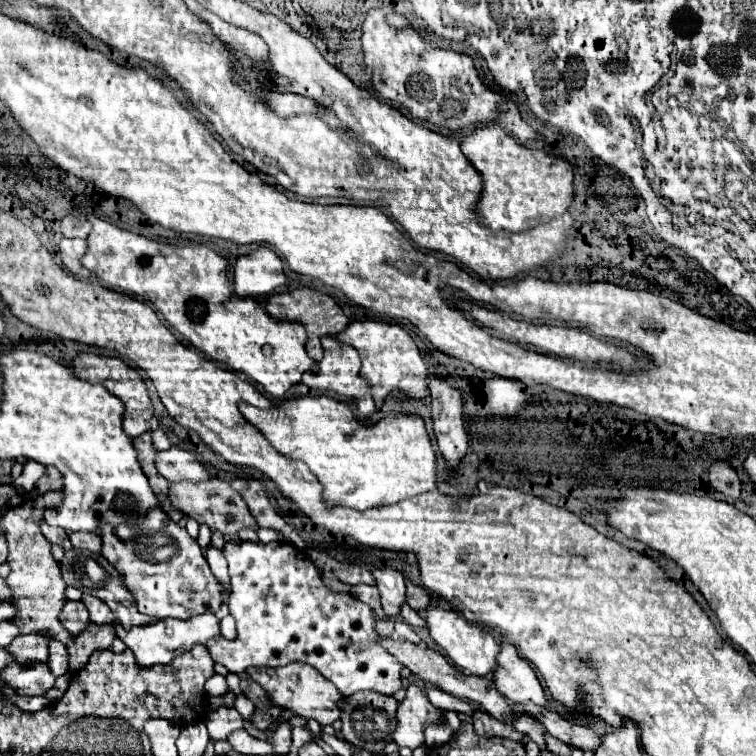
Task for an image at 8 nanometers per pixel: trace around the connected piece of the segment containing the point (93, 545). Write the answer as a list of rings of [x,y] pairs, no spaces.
[[[69,532],[69,540],[77,550],[101,552],[101,538],[95,532]]]

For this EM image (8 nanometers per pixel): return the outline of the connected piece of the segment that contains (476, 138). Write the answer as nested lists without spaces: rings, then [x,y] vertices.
[[[483,126],[477,128],[471,136],[461,140],[461,152],[471,162],[471,166],[481,174],[483,178],[483,190],[481,198],[477,202],[477,216],[479,222],[491,230],[507,230],[507,232],[525,232],[539,224],[545,224],[553,220],[555,216],[563,214],[569,204],[573,202],[573,168],[569,162],[561,158],[551,158],[543,150],[531,150],[513,140],[511,134],[507,134],[501,126]]]

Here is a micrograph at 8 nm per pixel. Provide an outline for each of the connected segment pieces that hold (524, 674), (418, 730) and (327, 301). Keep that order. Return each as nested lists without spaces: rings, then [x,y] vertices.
[[[501,642],[501,652],[497,654],[499,668],[493,672],[497,690],[511,702],[535,702],[547,706],[545,693],[534,671],[523,658],[519,658],[515,646]]]
[[[411,684],[407,688],[405,700],[397,708],[397,730],[393,734],[395,744],[399,748],[407,746],[411,750],[423,746],[425,744],[423,724],[427,720],[431,720],[431,722],[439,720],[441,718],[439,714],[441,712],[435,706],[431,706],[427,696],[415,684]]]
[[[295,288],[295,290],[281,290],[281,292],[273,292],[267,300],[265,300],[265,310],[267,314],[271,314],[271,318],[283,322],[299,322],[305,326],[307,336],[309,336],[309,348],[317,348],[317,340],[325,334],[339,334],[349,326],[349,318],[345,316],[345,312],[341,310],[339,304],[335,304],[333,298],[329,298],[327,294],[321,294],[319,290],[311,290],[311,288]]]

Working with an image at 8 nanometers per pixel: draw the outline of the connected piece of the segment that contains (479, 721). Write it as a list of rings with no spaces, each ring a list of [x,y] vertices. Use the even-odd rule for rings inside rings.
[[[483,710],[473,712],[473,726],[475,726],[475,732],[479,736],[485,736],[485,738],[491,738],[491,736],[511,738],[511,740],[521,740],[523,738],[523,734],[519,734],[511,724],[505,724],[505,722],[493,718],[491,714],[483,712]]]

